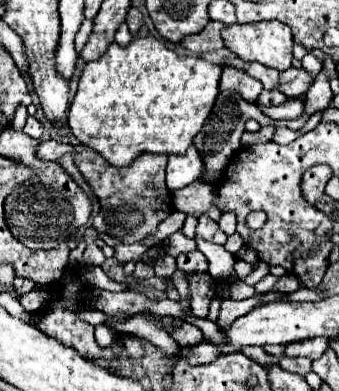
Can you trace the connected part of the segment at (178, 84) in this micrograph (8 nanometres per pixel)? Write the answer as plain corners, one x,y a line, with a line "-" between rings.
135,37
129,47
111,43
97,61
85,65
79,79
79,89
69,107
67,123
81,143
93,147
109,165
115,167
129,167
141,153
185,155
215,105
219,77
219,65
199,57
177,55
155,37

